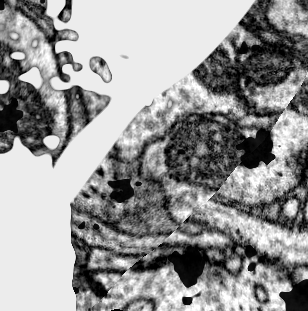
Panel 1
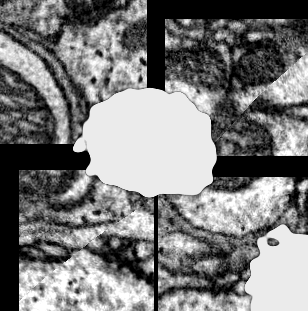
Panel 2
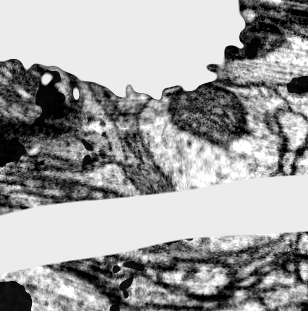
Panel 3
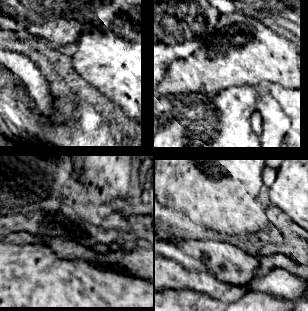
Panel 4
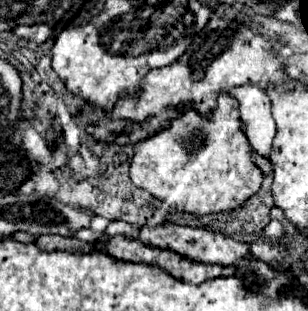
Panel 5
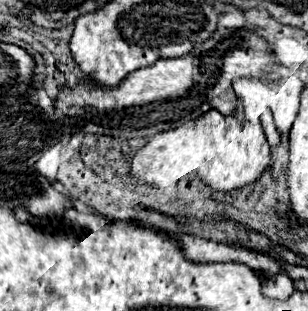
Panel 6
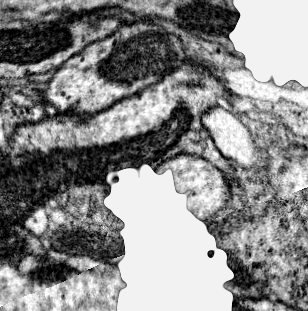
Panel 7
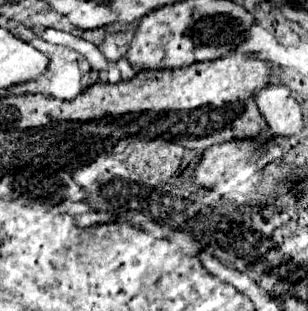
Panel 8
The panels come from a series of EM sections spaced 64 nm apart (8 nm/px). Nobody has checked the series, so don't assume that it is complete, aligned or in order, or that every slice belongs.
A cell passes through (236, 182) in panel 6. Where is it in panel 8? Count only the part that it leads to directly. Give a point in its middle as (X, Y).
(233, 170)

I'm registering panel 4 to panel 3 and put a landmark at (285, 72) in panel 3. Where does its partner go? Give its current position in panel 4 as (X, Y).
(268, 66)

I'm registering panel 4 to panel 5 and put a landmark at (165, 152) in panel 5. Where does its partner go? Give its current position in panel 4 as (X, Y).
(189, 164)

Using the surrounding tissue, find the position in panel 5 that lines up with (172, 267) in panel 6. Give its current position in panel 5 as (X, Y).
(166, 287)

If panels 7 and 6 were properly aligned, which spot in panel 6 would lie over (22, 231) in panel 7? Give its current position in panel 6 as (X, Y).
(31, 170)

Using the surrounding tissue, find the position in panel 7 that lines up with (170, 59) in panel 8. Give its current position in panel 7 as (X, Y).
(96, 92)

